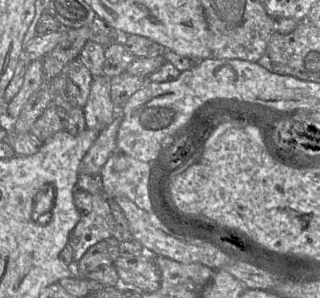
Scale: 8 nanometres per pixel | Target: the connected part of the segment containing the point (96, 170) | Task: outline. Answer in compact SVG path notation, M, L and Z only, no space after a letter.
M122 113L116 115L112 123L100 131L80 163L79 174L100 174L109 157L117 151L117 134L121 120Z

